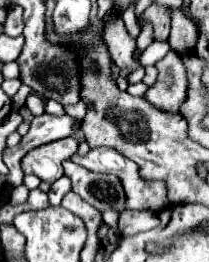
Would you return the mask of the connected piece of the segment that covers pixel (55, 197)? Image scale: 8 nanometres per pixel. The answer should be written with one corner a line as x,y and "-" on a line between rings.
58,178
56,182
52,182
52,186
50,186
50,192
48,192
48,198
50,198
50,204
54,204
54,206
58,206
60,202
62,202
62,198
64,198
64,194
70,190
70,182
68,182
68,178

